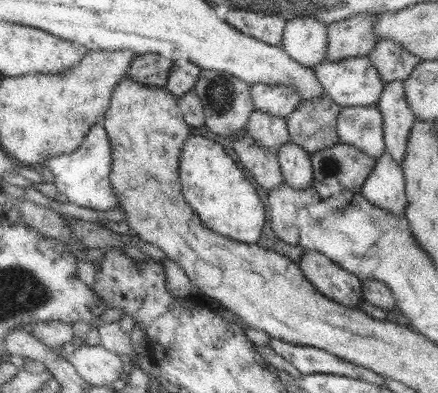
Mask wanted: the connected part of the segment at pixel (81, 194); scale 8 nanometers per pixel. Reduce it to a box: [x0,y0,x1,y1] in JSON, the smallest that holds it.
[41,123,119,213]

